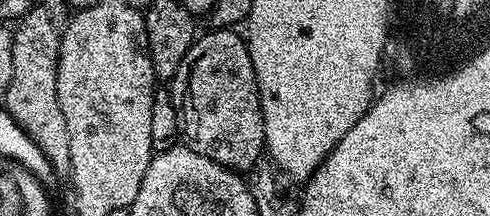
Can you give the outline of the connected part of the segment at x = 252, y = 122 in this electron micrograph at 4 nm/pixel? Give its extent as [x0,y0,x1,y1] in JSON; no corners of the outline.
[171,29,265,173]

